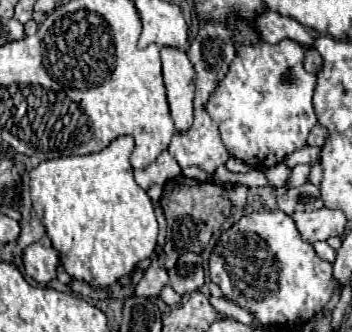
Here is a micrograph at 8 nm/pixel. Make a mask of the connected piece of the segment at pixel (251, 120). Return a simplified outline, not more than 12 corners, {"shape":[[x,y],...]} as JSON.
{"shape":[[242,44],[208,100],[254,168],[304,148],[316,76],[302,46]]}

